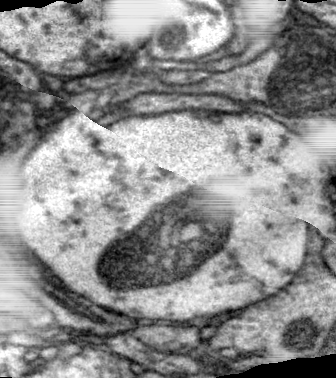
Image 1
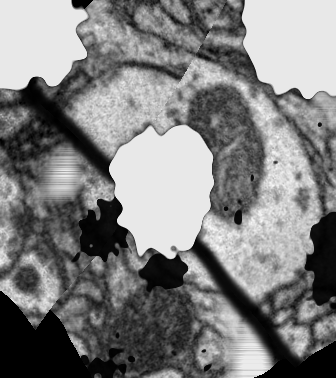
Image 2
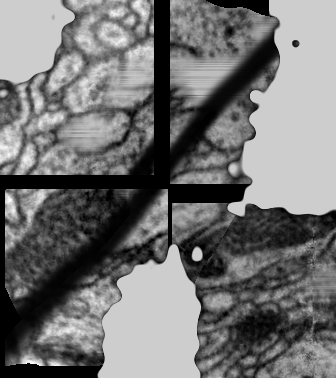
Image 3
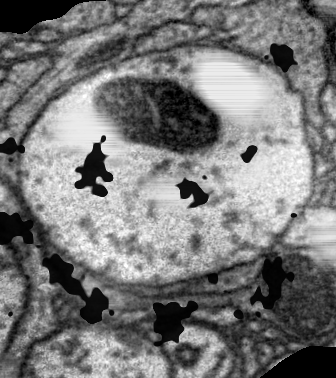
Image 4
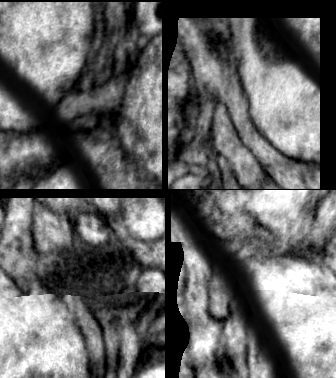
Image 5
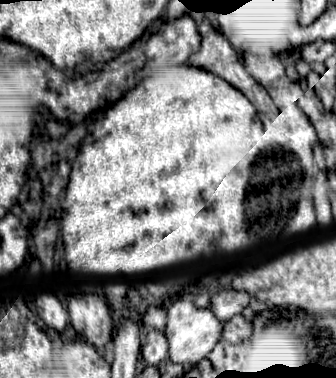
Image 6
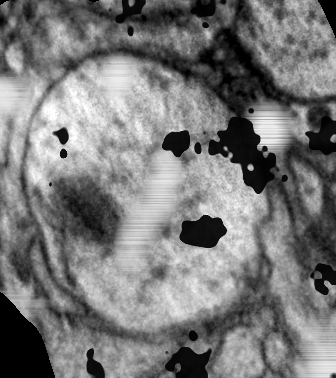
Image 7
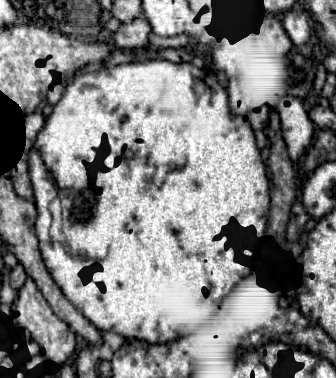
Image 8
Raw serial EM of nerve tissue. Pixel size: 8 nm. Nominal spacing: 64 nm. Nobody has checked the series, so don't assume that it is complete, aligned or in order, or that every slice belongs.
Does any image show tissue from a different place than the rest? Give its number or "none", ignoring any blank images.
3

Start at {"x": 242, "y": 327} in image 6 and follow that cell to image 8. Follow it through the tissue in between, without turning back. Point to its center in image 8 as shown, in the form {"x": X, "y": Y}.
{"x": 128, "y": 8}

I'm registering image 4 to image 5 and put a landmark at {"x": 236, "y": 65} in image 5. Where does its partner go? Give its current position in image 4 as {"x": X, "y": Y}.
{"x": 92, "y": 70}

